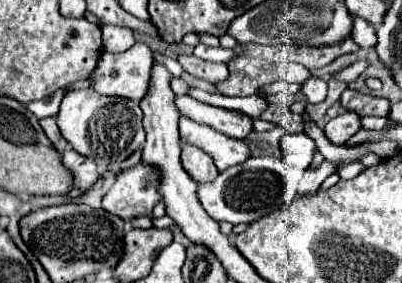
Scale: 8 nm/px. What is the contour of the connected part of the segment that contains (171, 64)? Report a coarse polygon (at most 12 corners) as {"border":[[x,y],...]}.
{"border":[[154,51],[154,63],[164,67],[174,75],[180,77],[184,69],[176,59],[166,57]]}

